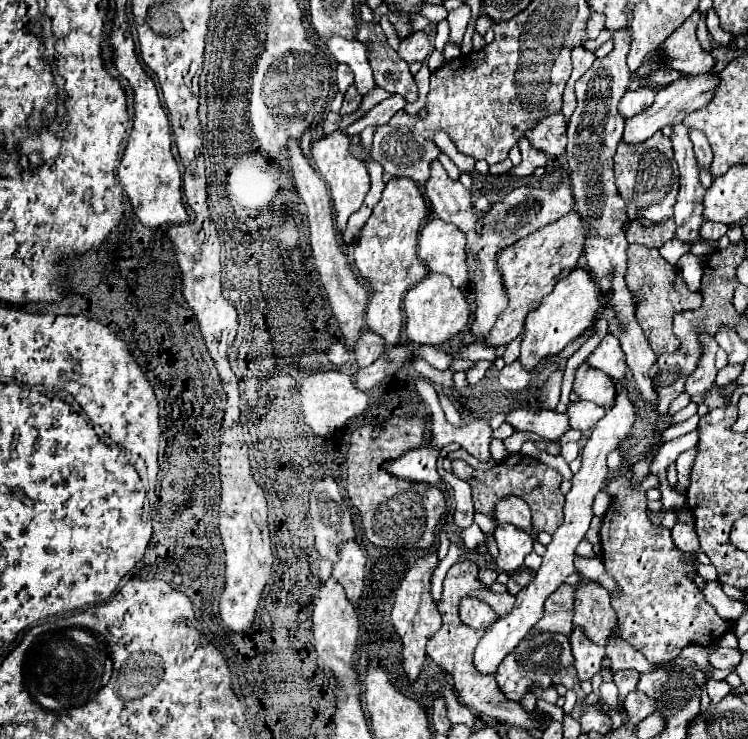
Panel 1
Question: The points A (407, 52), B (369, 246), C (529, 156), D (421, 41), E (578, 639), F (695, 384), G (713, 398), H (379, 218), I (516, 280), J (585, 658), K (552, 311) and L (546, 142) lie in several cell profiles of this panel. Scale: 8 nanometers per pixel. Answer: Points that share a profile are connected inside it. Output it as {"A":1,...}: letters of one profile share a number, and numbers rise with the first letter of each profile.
{"A":1,"B":2,"C":3,"D":1,"E":4,"F":5,"G":6,"H":2,"I":7,"J":4,"K":8,"L":9}

